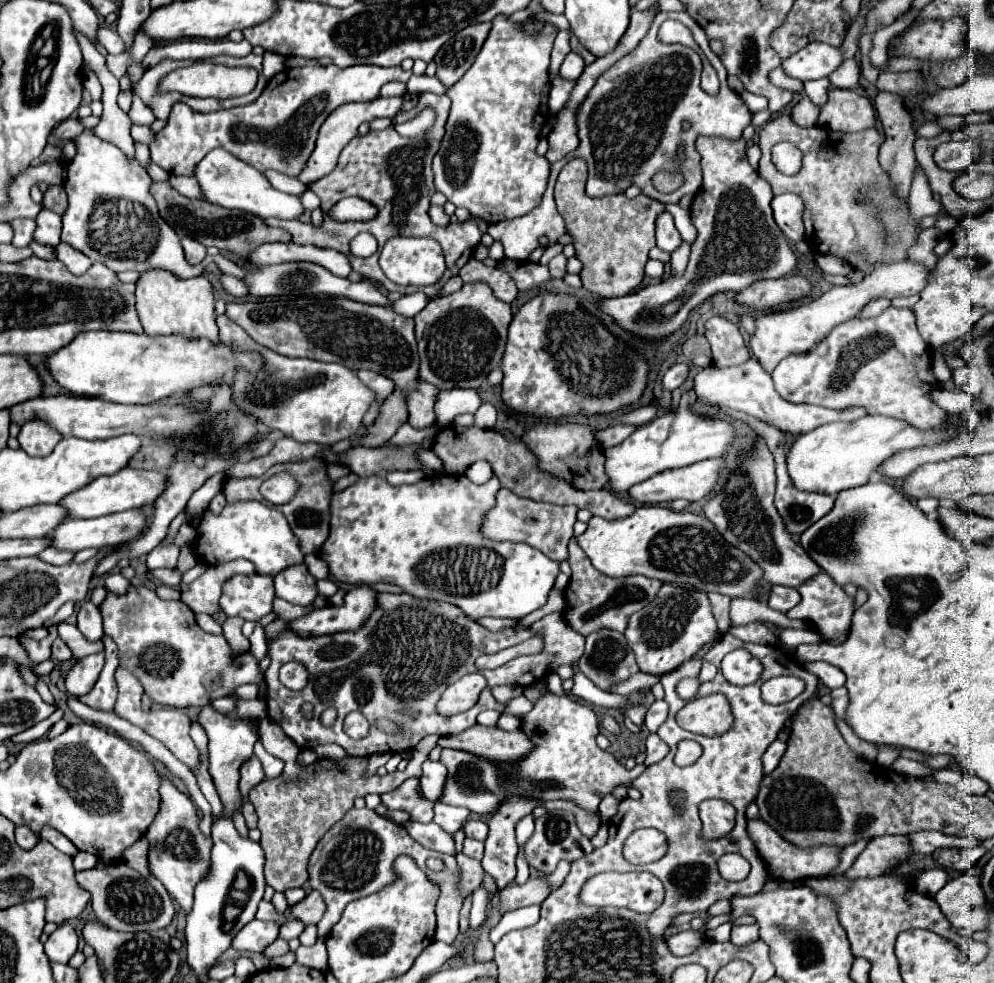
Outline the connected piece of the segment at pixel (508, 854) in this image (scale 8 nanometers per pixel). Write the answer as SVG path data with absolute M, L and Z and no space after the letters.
M507 801L497 813L489 819L489 835L485 839L483 869L487 875L495 877L497 889L505 889L515 881L515 859L517 859L517 841L515 841L515 823L529 815L539 801Z

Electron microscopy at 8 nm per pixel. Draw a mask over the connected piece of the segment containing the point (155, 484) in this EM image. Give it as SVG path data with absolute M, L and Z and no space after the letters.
M125 467L109 477L97 477L89 485L69 493L59 501L59 505L65 509L69 519L95 519L127 509L137 509L145 503L153 503L161 491L163 491L163 475L159 471L139 471Z

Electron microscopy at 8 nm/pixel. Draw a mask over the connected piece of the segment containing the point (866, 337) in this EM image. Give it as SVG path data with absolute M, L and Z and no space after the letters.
M887 307L873 319L849 319L837 325L807 355L785 357L773 371L775 391L791 403L827 409L863 407L867 415L895 417L919 431L945 423L947 413L933 401L939 379L931 369L931 347L925 345L911 309Z

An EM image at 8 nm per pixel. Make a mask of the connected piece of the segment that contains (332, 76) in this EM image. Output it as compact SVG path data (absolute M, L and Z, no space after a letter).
M293 67L283 69L269 79L265 93L245 107L217 113L193 113L187 105L177 103L171 109L165 129L161 129L157 139L149 145L151 161L171 175L193 175L197 161L201 161L211 149L223 147L261 173L275 169L289 177L299 177L315 149L319 127L333 109L351 101L373 101L379 97L379 89L385 83L407 83L409 77L411 71L403 71L401 67Z

